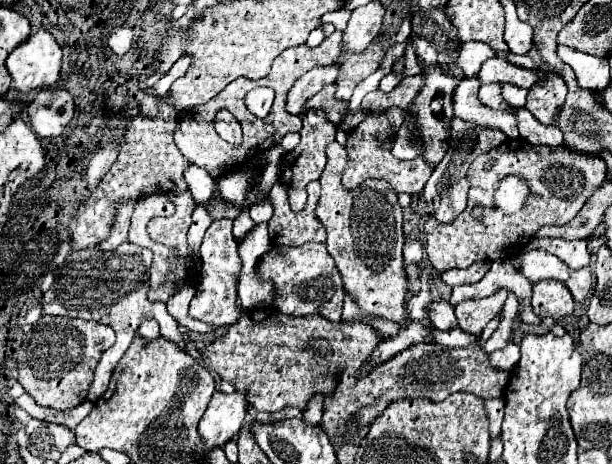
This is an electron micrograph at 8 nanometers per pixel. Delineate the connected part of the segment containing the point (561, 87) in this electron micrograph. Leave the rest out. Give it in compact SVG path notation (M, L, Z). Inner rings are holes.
M534 70L540 78L546 78L548 82L540 82L530 90L530 96L526 100L526 108L542 122L542 124L552 124L552 118L556 110L564 104L566 98L566 82L562 80L560 74L556 72L544 72L544 70Z

